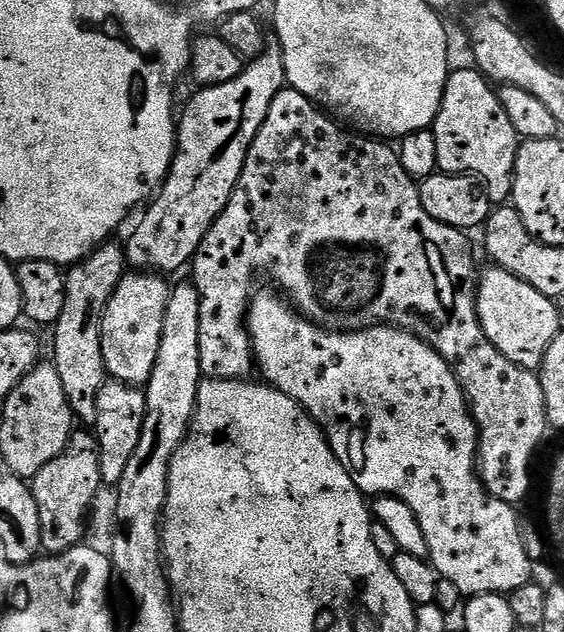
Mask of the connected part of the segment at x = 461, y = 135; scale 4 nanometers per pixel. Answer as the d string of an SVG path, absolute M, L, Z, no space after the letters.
M473 67L451 71L446 80L446 89L442 95L442 105L438 117L434 119L432 131L436 138L436 154L438 155L438 172L451 174L469 174L484 185L490 203L502 206L511 199L514 191L514 163L518 157L520 137L506 113L505 103L493 92L491 81Z

